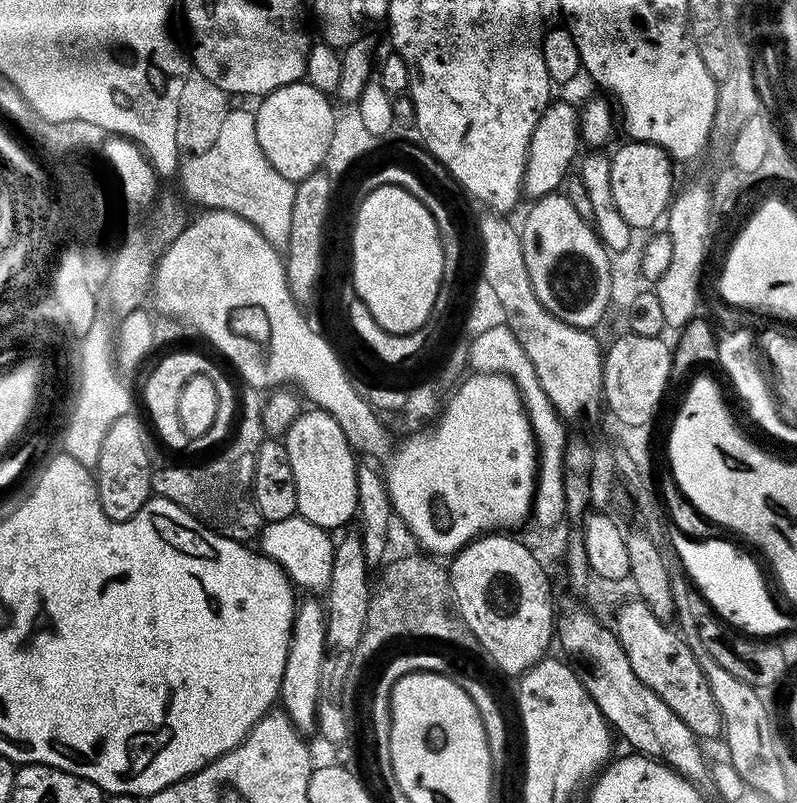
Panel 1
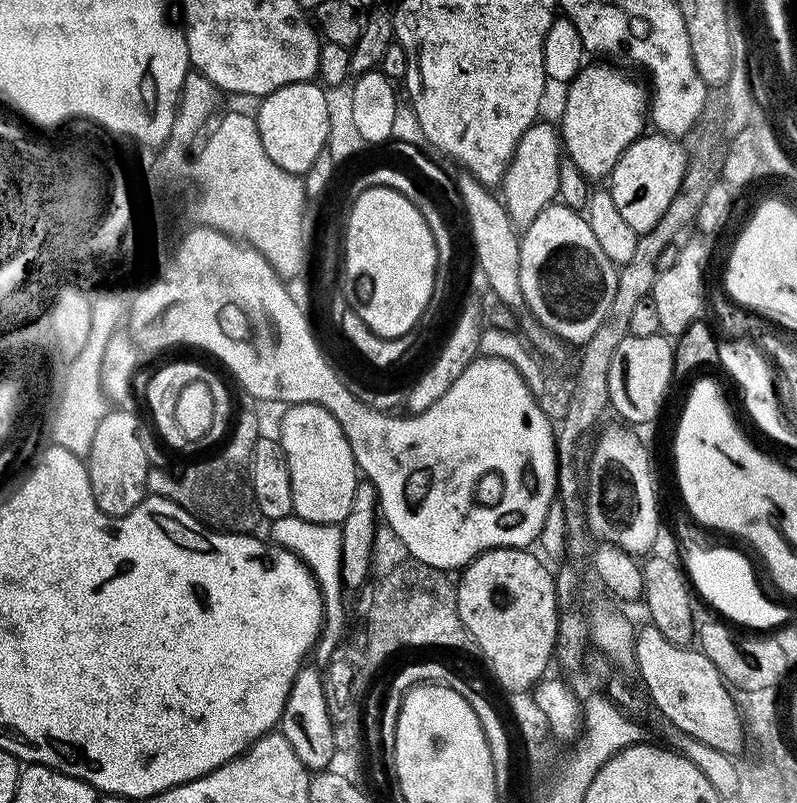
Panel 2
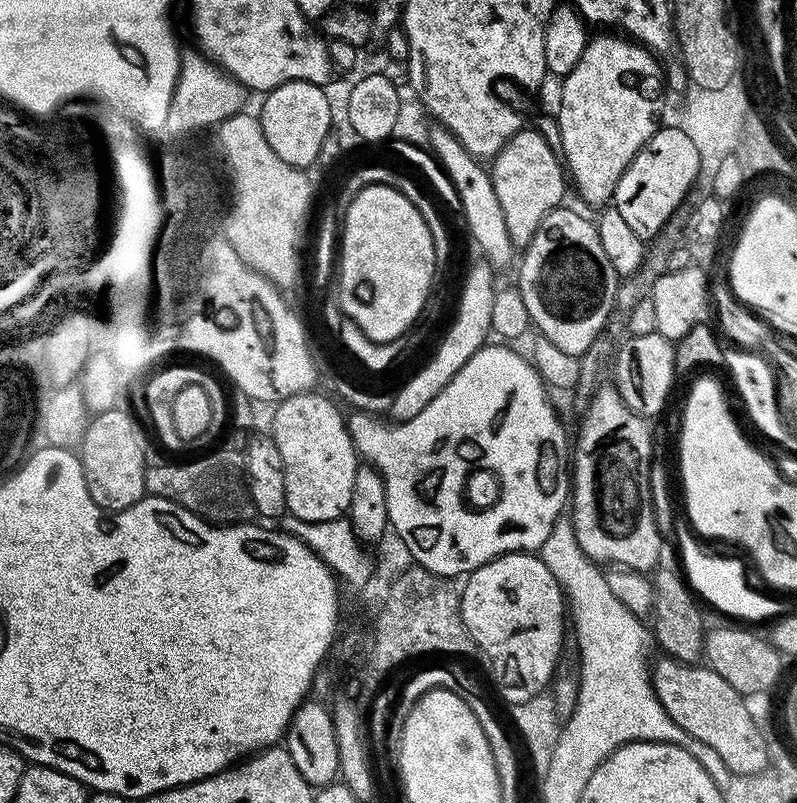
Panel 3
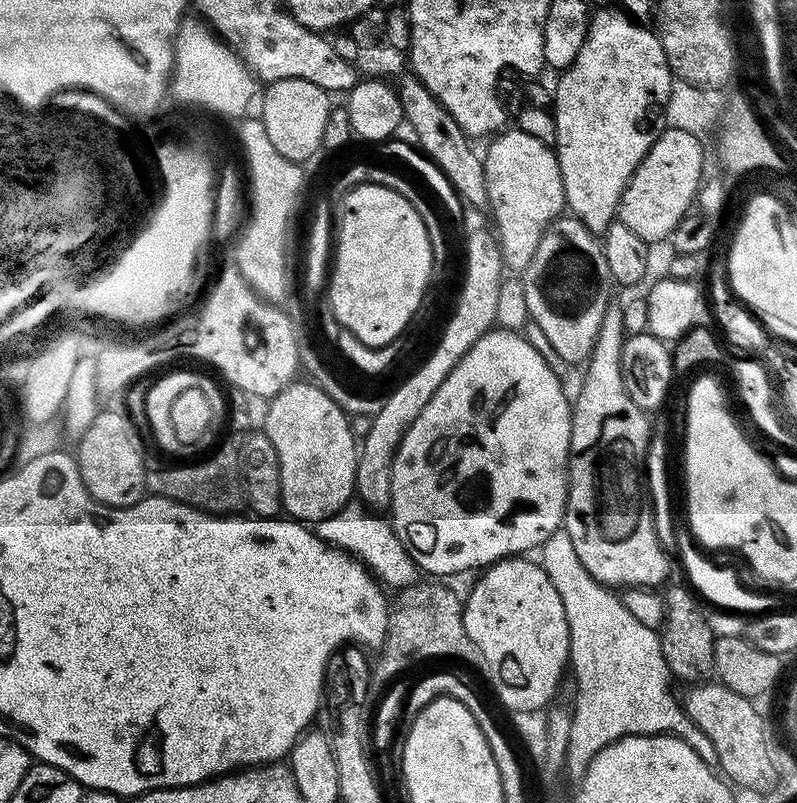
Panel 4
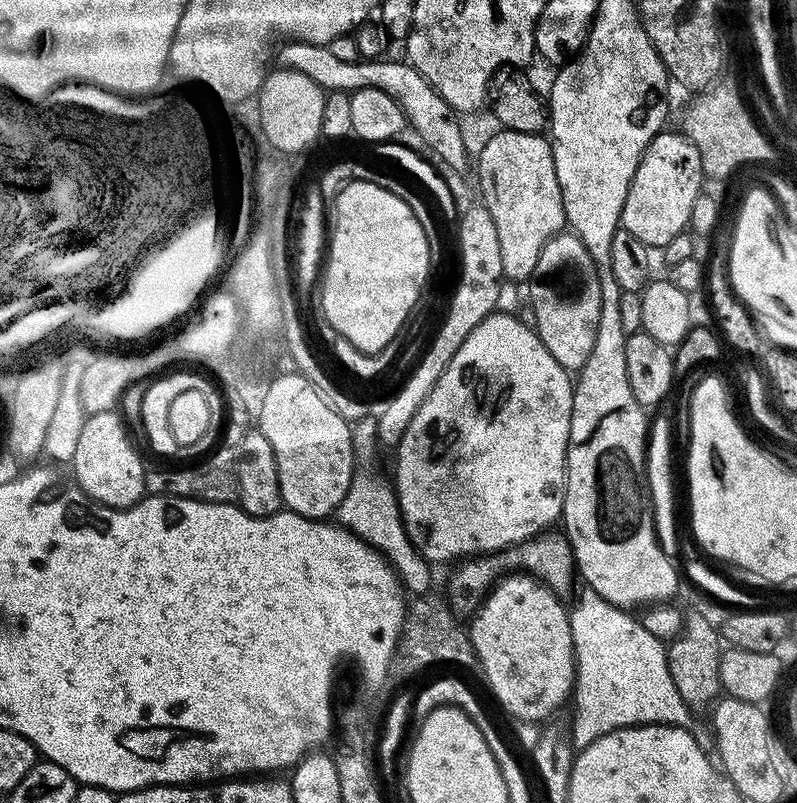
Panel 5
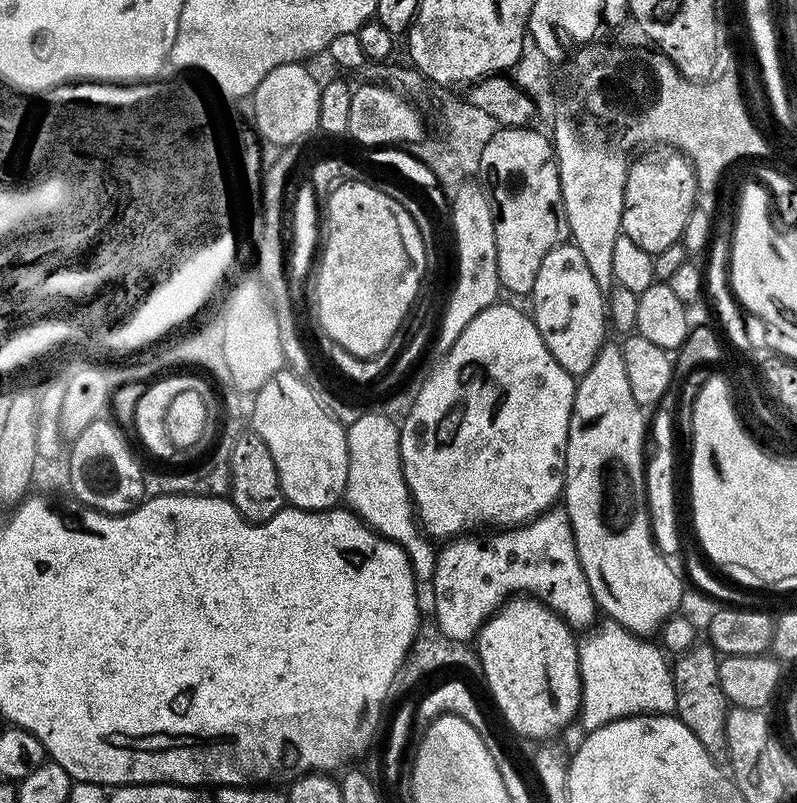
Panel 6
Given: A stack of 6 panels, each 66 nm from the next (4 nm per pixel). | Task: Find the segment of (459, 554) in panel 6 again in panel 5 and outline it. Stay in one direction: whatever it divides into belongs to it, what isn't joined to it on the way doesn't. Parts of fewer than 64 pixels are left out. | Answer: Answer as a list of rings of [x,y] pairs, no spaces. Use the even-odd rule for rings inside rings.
[[[545,530],[531,540],[523,540],[521,544],[513,544],[501,552],[489,552],[483,556],[465,558],[455,565],[452,577],[448,580],[447,603],[457,614],[475,613],[480,607],[480,601],[488,595],[490,589],[505,575],[506,570],[523,569],[529,576],[535,576],[540,583],[545,584],[557,594],[565,594],[572,588],[572,576],[577,575],[576,565],[572,558],[572,548],[567,536],[556,530]]]

